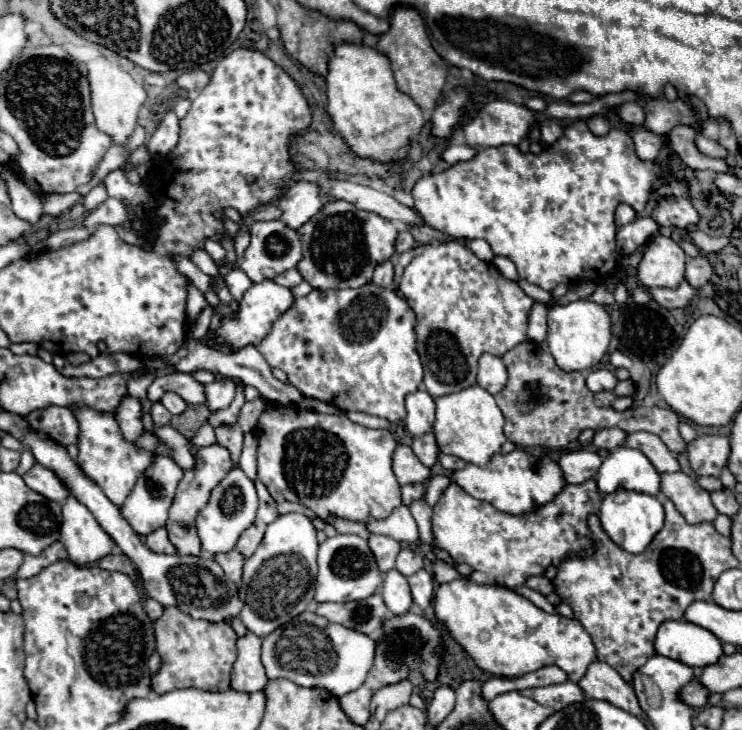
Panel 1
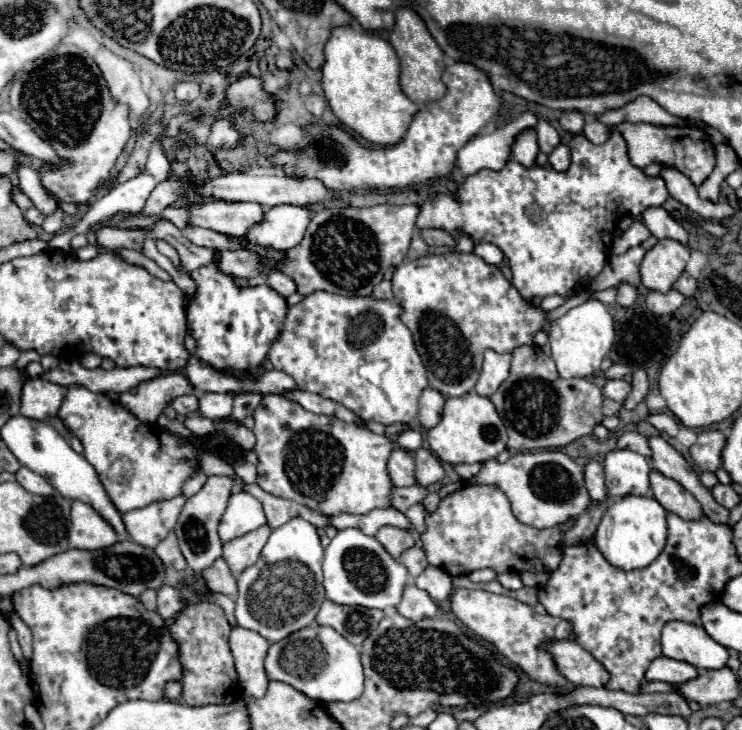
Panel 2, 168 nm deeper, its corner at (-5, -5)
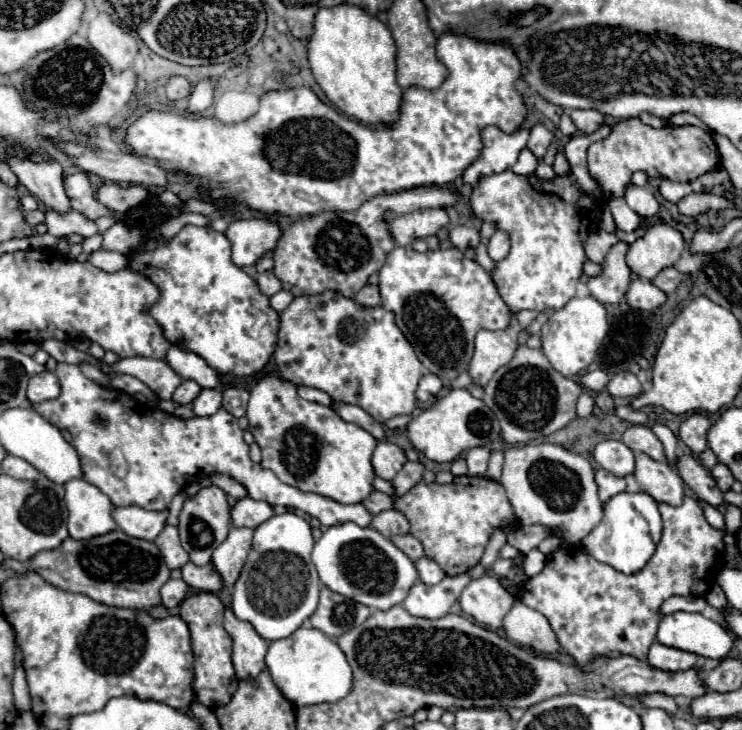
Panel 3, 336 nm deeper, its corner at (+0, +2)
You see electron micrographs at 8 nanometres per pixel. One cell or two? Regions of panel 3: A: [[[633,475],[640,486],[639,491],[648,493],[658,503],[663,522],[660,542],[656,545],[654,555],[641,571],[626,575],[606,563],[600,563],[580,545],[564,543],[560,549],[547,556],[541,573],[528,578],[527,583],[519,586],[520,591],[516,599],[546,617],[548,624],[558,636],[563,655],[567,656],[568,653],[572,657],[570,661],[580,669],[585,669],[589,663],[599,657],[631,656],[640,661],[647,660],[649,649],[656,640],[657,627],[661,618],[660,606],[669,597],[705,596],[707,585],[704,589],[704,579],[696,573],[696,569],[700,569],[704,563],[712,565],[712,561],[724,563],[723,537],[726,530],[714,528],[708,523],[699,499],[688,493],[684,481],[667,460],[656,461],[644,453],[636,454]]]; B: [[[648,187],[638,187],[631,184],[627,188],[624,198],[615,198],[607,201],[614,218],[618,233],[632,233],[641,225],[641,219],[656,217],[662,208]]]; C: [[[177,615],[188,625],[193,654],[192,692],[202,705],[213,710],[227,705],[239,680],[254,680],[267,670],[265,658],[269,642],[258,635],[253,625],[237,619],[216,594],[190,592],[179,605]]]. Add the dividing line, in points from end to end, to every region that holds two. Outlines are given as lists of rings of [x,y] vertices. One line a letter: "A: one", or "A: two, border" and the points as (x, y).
A: two, border (687, 492), (677, 506), (672, 506), (665, 502), (658, 504)
B: two, border (623, 198), (631, 208), (641, 218)
C: two, border (226, 607), (223, 612), (222, 625), (232, 642), (231, 660), (234, 674), (238, 680)

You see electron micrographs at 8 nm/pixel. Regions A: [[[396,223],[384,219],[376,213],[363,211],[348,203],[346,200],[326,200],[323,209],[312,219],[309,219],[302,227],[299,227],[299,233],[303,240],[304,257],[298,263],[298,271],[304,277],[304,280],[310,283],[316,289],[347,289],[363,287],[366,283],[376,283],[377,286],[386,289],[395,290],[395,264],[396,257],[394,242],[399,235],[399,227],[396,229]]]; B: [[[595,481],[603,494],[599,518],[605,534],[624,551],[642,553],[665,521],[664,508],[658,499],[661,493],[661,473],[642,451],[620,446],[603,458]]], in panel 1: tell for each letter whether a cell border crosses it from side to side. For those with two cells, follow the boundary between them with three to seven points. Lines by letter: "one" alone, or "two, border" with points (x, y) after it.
A: two, border (393, 259), (383, 260), (373, 270), (371, 281)
B: two, border (603, 494), (611, 493), (616, 488), (627, 488), (657, 496)

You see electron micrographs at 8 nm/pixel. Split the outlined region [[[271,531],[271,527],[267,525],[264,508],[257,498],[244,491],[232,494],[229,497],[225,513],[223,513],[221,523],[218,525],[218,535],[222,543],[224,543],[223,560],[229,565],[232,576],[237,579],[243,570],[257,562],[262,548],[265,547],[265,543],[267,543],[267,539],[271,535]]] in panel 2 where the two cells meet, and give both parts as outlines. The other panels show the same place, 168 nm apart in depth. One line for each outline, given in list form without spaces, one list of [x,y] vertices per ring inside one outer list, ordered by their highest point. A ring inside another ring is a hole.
[[[240,491],[229,497],[218,535],[222,543],[228,543],[264,525],[267,525],[267,517],[261,502],[248,492]]]
[[[264,525],[257,530],[249,531],[248,534],[239,536],[237,539],[224,543],[222,557],[225,563],[229,565],[232,576],[237,579],[243,570],[257,562],[271,531],[269,525]]]

